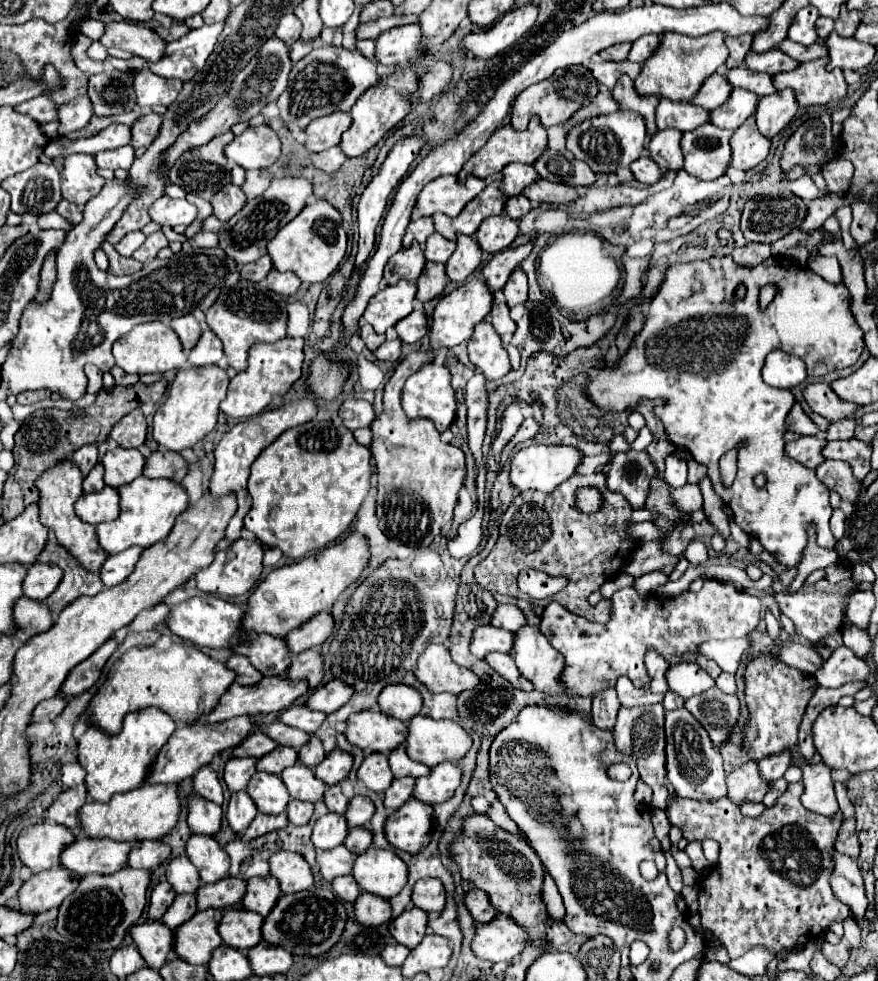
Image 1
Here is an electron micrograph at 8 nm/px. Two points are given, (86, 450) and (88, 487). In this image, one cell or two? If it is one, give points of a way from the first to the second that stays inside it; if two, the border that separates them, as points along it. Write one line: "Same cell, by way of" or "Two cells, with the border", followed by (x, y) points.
Two cells, with the border (84, 476), (87, 476), (91, 472), (91, 469), (93, 469), (93, 467), (95, 467), (95, 465), (98, 462)

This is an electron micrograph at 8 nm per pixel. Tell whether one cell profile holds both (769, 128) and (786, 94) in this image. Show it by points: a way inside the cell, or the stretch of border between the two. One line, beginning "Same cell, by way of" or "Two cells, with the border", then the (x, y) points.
Same cell, by way of (774, 112)

